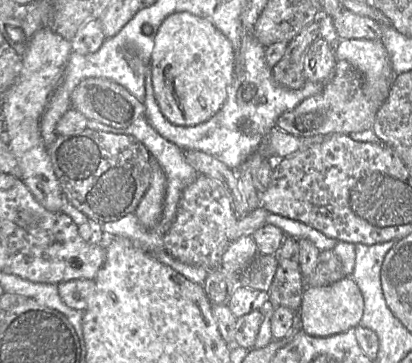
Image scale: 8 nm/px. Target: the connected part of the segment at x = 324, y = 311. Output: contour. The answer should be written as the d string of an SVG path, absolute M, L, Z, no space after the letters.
M351 276L327 286L305 287L298 311L300 329L314 337L328 337L359 326L363 316L362 293Z

